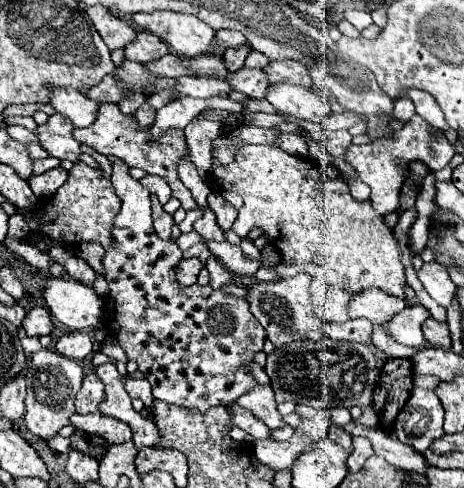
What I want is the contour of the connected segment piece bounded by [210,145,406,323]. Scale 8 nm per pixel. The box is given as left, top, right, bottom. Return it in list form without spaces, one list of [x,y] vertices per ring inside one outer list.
[[[242,145],[240,149],[238,149],[238,153],[236,153],[236,161],[234,163],[230,163],[230,165],[216,165],[214,169],[212,169],[212,173],[210,173],[210,183],[218,189],[222,189],[222,191],[234,191],[234,193],[238,193],[242,199],[244,199],[244,205],[238,209],[238,217],[236,217],[236,221],[234,221],[234,225],[232,225],[232,231],[236,231],[240,237],[246,237],[248,233],[250,233],[250,229],[254,229],[254,227],[260,227],[262,229],[262,233],[264,233],[264,237],[268,239],[268,243],[288,261],[288,263],[292,263],[292,265],[306,265],[306,267],[310,267],[312,265],[312,272],[300,272],[300,273],[308,273],[310,277],[312,277],[312,281],[310,281],[310,285],[308,285],[308,295],[310,295],[310,305],[312,305],[312,309],[314,309],[314,313],[316,316],[322,321],[348,321],[350,317],[348,317],[348,311],[346,311],[346,305],[348,305],[348,301],[356,295],[356,293],[360,293],[362,289],[366,289],[366,287],[378,287],[378,289],[382,289],[384,293],[388,293],[388,295],[392,295],[392,297],[398,297],[398,299],[404,299],[406,295],[404,295],[404,287],[406,287],[406,275],[404,275],[404,265],[402,265],[402,253],[400,253],[400,247],[398,247],[398,239],[396,239],[396,233],[394,233],[394,227],[392,225],[388,225],[386,223],[386,217],[384,215],[380,215],[374,207],[372,207],[372,203],[370,201],[356,201],[352,195],[350,195],[350,189],[348,189],[348,185],[346,185],[346,181],[344,179],[334,179],[334,181],[322,181],[322,177],[320,177],[320,169],[318,169],[318,165],[314,163],[314,161],[310,161],[310,159],[304,159],[304,157],[294,157],[294,155],[288,155],[288,153],[284,153],[282,149],[276,149],[276,147],[270,147],[270,145]]]

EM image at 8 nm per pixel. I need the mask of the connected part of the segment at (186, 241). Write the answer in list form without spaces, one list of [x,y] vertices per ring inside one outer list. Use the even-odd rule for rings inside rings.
[[[190,231],[190,233],[180,233],[178,239],[176,239],[176,245],[178,245],[182,251],[186,251],[192,243],[198,243],[198,241],[202,241],[202,237],[200,237],[196,231]]]

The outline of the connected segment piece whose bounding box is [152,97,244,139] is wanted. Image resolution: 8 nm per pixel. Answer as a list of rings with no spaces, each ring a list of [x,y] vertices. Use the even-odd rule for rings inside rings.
[[[180,97],[166,107],[162,107],[156,113],[156,121],[152,127],[154,139],[160,139],[166,129],[180,127],[184,129],[194,117],[198,117],[204,109],[224,109],[224,111],[236,111],[240,113],[244,109],[242,103],[232,101],[230,97],[212,97],[212,99],[192,99],[192,97]]]

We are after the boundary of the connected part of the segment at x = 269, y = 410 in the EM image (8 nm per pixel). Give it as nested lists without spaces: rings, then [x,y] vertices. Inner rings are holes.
[[[248,363],[248,371],[250,375],[256,379],[256,385],[244,393],[236,403],[240,403],[244,409],[252,411],[258,419],[262,419],[270,429],[280,429],[286,427],[282,421],[282,415],[276,409],[276,401],[274,401],[274,391],[270,387],[270,379],[264,373],[264,369],[256,363]]]

